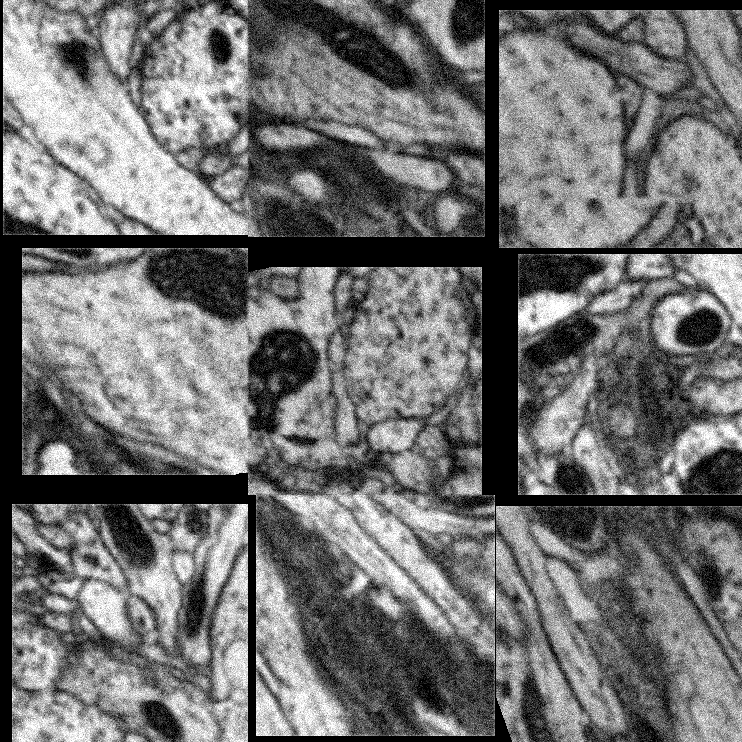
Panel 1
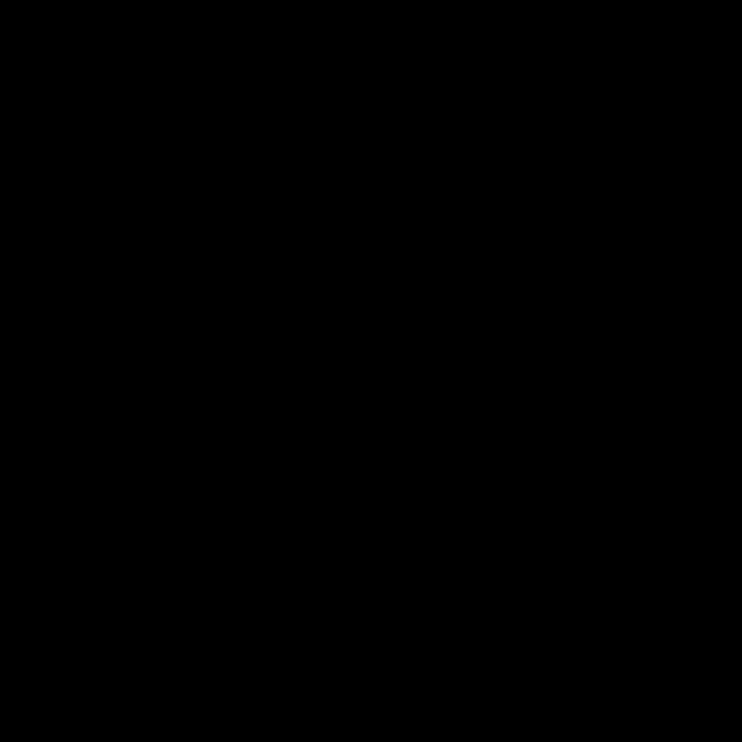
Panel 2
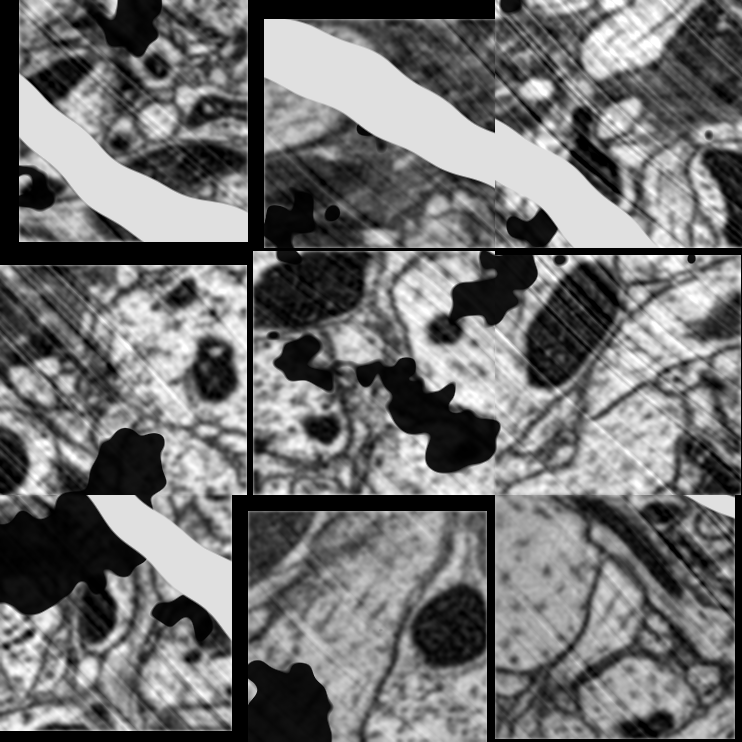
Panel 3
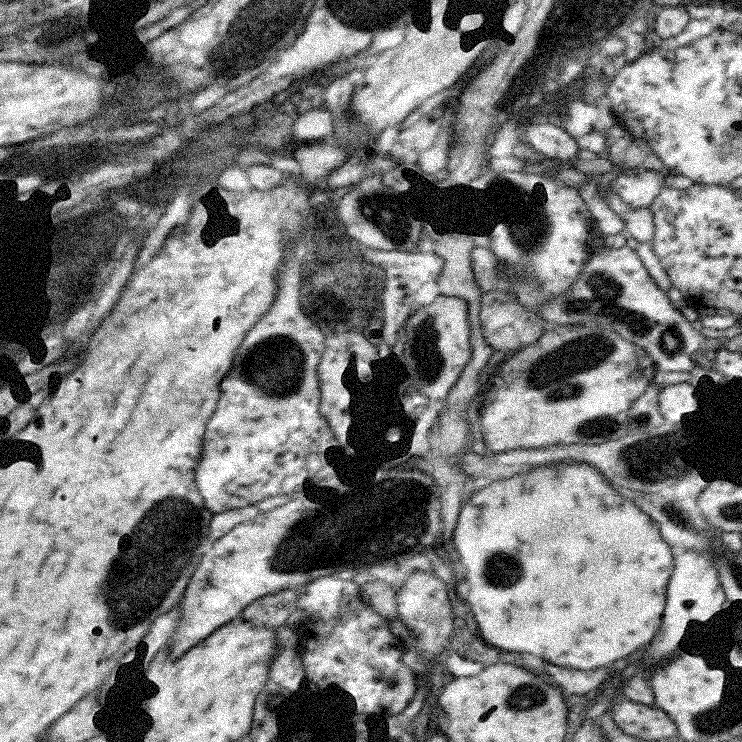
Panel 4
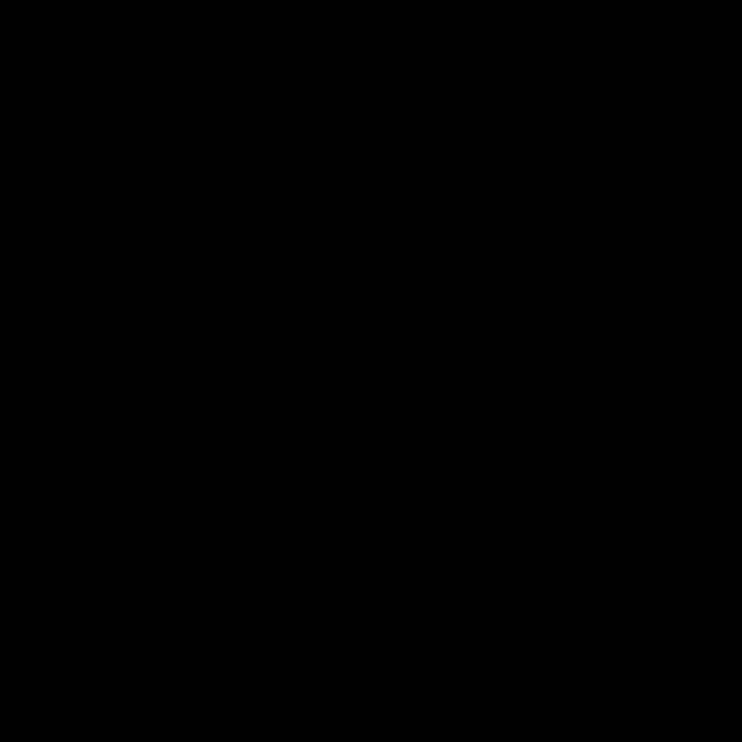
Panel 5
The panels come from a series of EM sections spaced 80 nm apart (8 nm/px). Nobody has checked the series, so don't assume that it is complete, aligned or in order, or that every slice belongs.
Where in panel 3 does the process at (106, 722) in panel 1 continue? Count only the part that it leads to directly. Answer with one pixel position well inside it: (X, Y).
(5, 470)

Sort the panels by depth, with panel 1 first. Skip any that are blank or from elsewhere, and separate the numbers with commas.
1, 3, 4

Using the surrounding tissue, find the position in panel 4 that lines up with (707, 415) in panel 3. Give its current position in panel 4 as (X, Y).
(283, 660)

